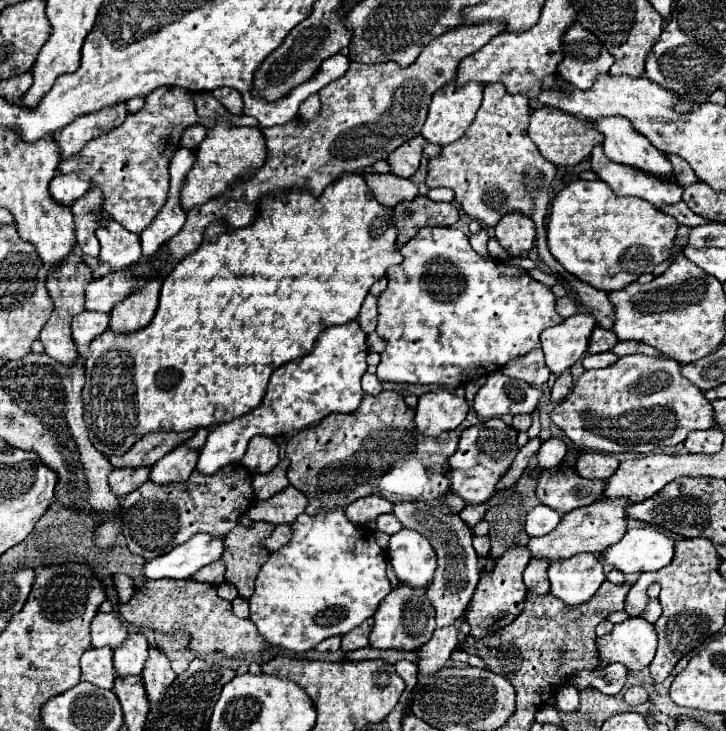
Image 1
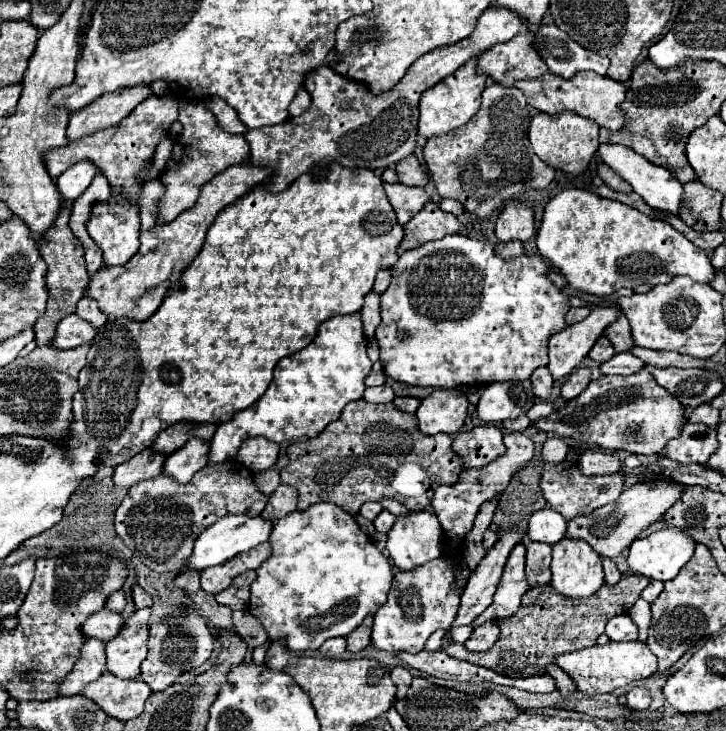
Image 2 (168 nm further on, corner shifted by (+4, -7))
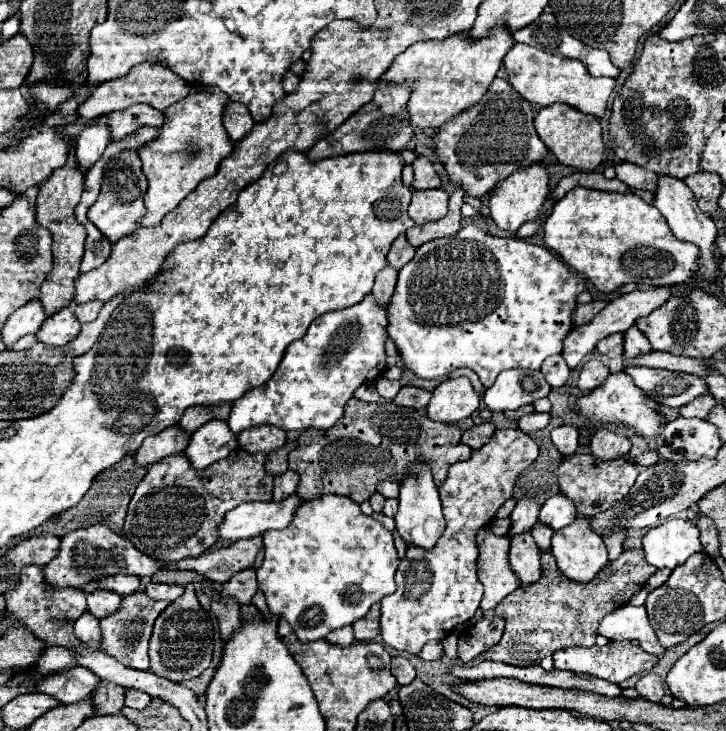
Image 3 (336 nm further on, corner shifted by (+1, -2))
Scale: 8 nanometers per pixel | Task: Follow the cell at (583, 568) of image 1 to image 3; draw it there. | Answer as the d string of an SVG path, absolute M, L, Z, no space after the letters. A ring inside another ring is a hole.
M576 518L572 524L554 532L552 554L554 554L562 574L570 580L576 580L576 582L590 582L608 564L608 552L606 552L606 546L602 542L602 536L598 536L590 528L588 518Z

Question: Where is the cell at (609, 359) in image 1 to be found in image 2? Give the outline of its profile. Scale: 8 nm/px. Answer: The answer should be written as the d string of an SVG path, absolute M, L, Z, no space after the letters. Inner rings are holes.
M625 351L625 353L617 353L609 361L601 363L599 371L601 371L601 375L631 375L631 373L639 371L641 367L645 367L645 363L637 357L633 357L629 351Z

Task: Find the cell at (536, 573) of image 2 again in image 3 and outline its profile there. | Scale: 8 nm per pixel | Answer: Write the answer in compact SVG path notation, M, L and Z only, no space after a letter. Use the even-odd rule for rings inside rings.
M536 522L534 526L532 526L532 536L534 536L534 540L536 540L536 544L542 548L542 550L548 550L550 548L550 540L552 540L552 534L554 534L554 530L548 526L548 524L542 524L542 522Z

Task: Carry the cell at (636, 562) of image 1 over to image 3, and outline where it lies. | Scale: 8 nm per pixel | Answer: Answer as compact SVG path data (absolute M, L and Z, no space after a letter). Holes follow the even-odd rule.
M668 520L650 528L642 538L646 562L656 568L670 568L684 564L692 554L702 552L700 530L690 520Z

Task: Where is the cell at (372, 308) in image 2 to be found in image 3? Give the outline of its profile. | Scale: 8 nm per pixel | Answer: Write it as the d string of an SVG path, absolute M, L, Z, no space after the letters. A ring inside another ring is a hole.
M386 266L384 270L380 270L380 274L376 276L376 282L374 282L374 288L372 288L372 294L378 300L378 304L386 306L390 302L390 298L394 294L396 278L398 278L398 270L396 268Z

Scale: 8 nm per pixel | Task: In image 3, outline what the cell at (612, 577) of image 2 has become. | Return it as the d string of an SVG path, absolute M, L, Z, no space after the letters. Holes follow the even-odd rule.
M610 532L610 536L604 536L604 544L608 548L610 560L616 560L622 554L626 538L628 538L628 532Z

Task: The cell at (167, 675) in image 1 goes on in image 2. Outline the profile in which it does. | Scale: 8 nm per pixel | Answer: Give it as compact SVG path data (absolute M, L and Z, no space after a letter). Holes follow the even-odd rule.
M187 613L179 619L169 619L163 623L155 623L149 629L149 653L147 659L141 663L141 679L151 687L153 693L165 691L175 679L195 669L197 665L205 663L213 649L213 637L205 625L205 619L195 613Z

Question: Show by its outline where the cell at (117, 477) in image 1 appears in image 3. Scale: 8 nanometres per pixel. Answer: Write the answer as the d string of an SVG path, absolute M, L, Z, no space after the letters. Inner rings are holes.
M178 424L154 434L154 436L148 436L144 442L142 442L142 448L136 452L136 464L138 466L150 466L170 454L178 454L178 452L184 452L186 450L186 444L190 440L190 434L188 432L182 432L182 428L178 428Z

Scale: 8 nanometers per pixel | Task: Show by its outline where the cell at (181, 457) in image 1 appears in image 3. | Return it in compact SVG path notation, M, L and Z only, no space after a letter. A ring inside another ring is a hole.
M210 420L192 434L184 454L190 458L194 468L206 468L212 462L226 458L236 448L238 436L228 430L228 422Z

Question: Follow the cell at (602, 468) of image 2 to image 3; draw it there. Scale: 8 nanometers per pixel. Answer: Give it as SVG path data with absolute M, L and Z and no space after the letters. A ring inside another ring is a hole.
M600 428L590 440L592 454L598 458L604 458L604 460L620 458L620 456L628 454L630 448L632 448L632 442L628 440L628 436L624 432L618 432L618 430Z

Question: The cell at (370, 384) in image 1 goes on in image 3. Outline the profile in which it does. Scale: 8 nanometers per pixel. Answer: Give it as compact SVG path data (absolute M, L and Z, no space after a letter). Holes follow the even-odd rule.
M378 378L376 380L376 390L378 390L378 394L382 396L382 398L388 398L388 400L392 400L392 398L396 398L396 394L398 394L398 390L400 390L400 382L398 380L388 380L388 378Z

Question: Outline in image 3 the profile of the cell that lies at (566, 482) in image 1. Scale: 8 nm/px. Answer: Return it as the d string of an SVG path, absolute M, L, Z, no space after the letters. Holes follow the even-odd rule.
M592 454L566 456L558 472L560 472L560 492L566 494L570 500L574 500L578 514L586 518L592 518L594 514L606 512L608 508L612 508L618 500L622 500L630 492L630 488L638 478L638 468L632 462L624 458L598 460Z

